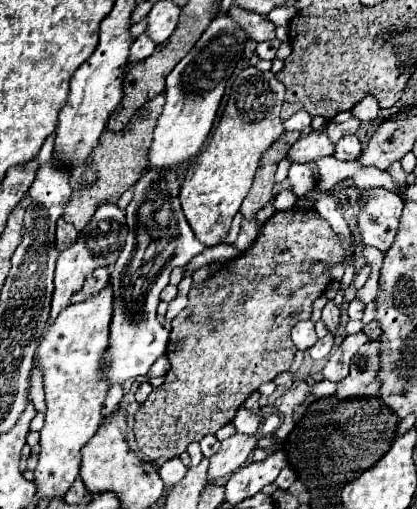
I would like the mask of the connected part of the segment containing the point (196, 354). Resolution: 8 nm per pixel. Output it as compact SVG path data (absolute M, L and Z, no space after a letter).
M282 211L274 213L260 231L256 243L230 263L224 263L210 279L200 287L192 287L188 305L172 319L170 341L166 357L170 369L166 381L152 389L148 399L140 405L134 415L134 437L138 449L154 461L156 467L168 459L178 457L194 441L200 441L208 433L216 433L220 427L230 423L240 405L266 381L272 381L282 371L288 371L296 353L296 345L290 339L292 325L310 319L312 303L320 297L330 277L310 277L310 265L320 259L324 263L338 263L344 259L344 251L338 243L332 227L314 211Z

